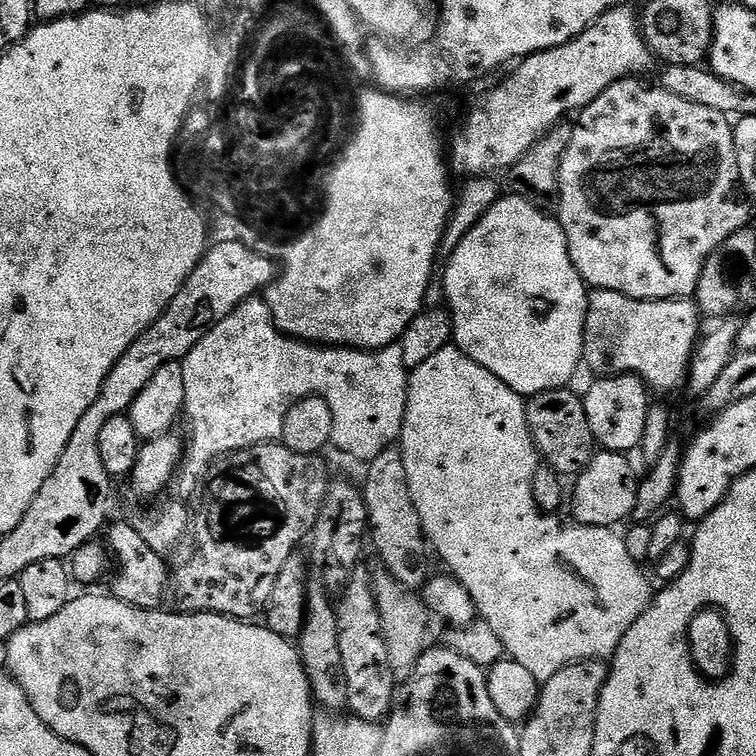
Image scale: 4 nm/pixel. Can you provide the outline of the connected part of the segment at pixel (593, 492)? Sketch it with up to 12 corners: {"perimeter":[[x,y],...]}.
{"perimeter":[[640,450],[597,451],[574,485],[579,519],[619,525],[650,471]]}

